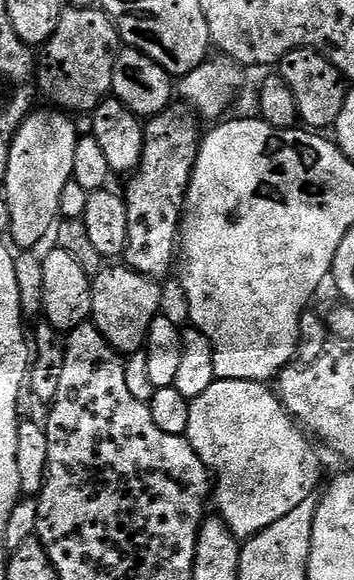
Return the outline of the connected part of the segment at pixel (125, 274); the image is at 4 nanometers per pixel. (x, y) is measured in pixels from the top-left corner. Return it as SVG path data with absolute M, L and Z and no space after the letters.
M108 264L92 278L92 313L91 317L95 320L97 326L103 331L106 340L119 350L121 354L127 356L137 353L148 341L148 329L156 315L161 313L162 306L160 301L163 300L164 294L160 291L160 286L155 277L141 272L128 264Z

